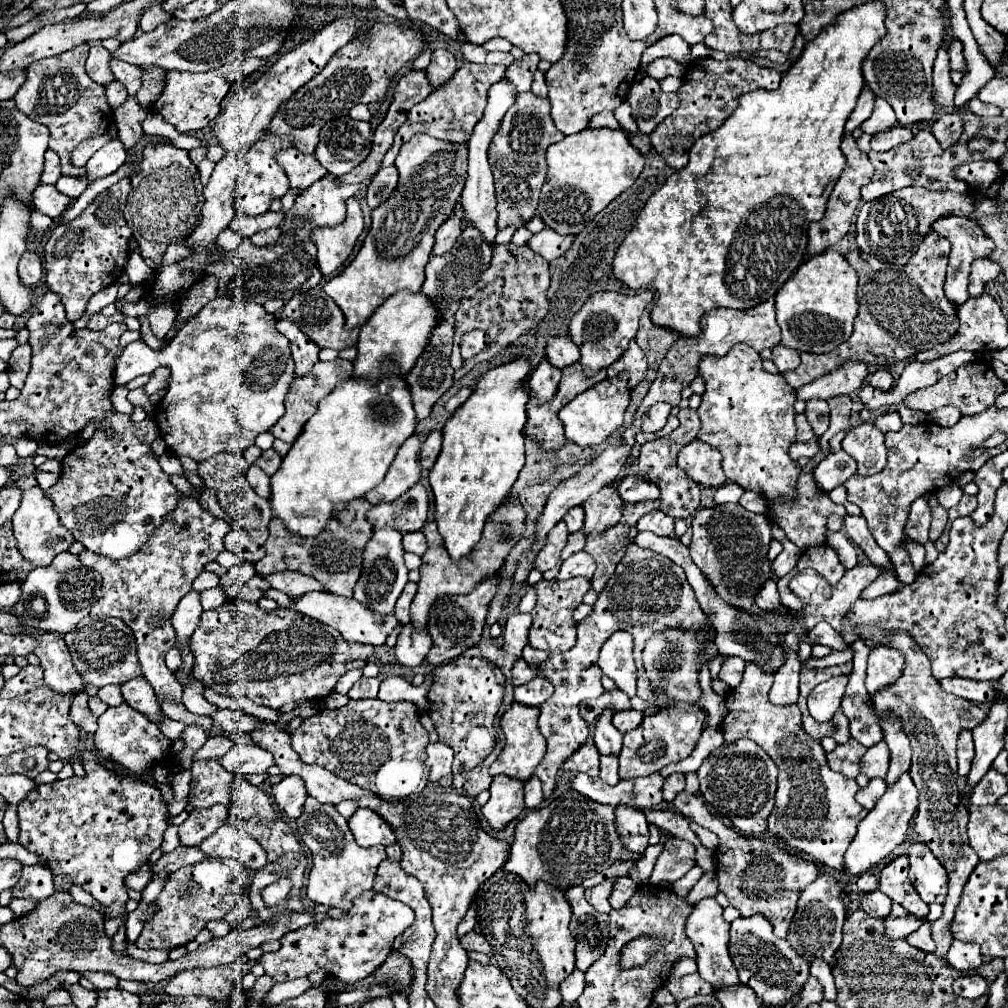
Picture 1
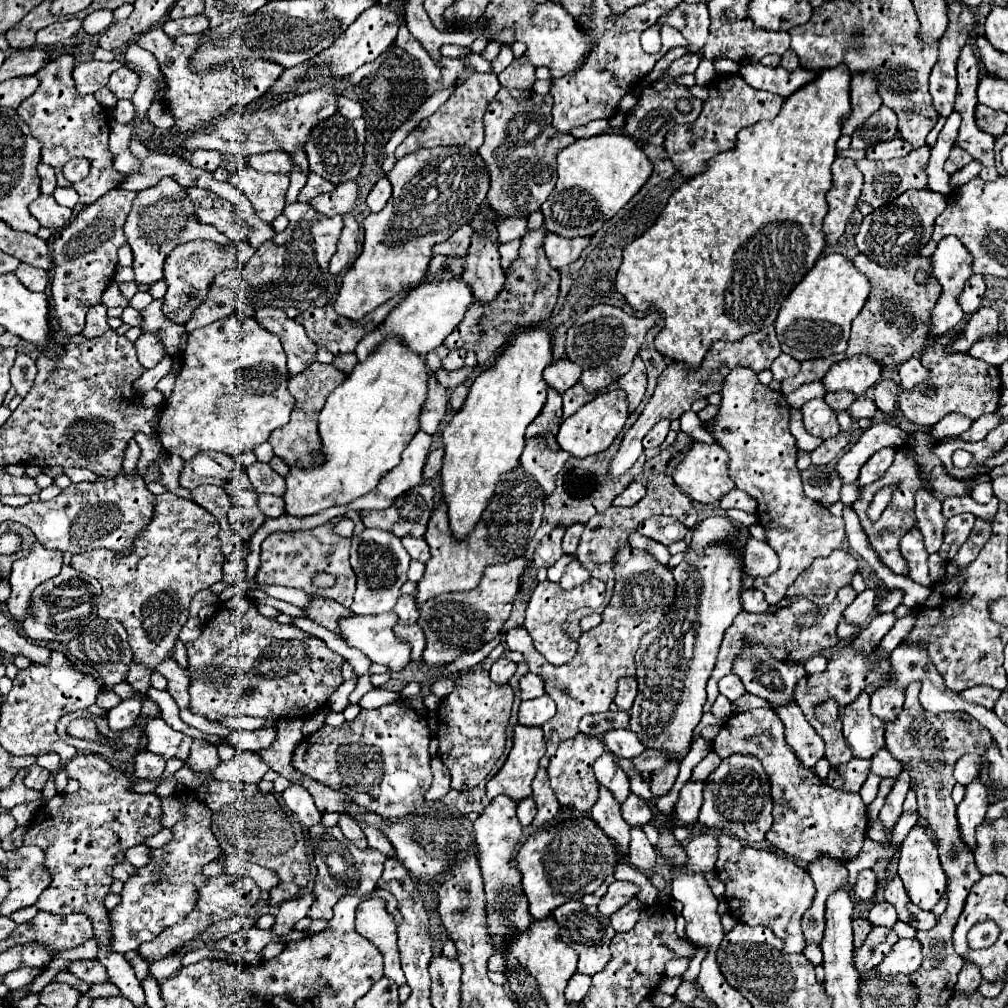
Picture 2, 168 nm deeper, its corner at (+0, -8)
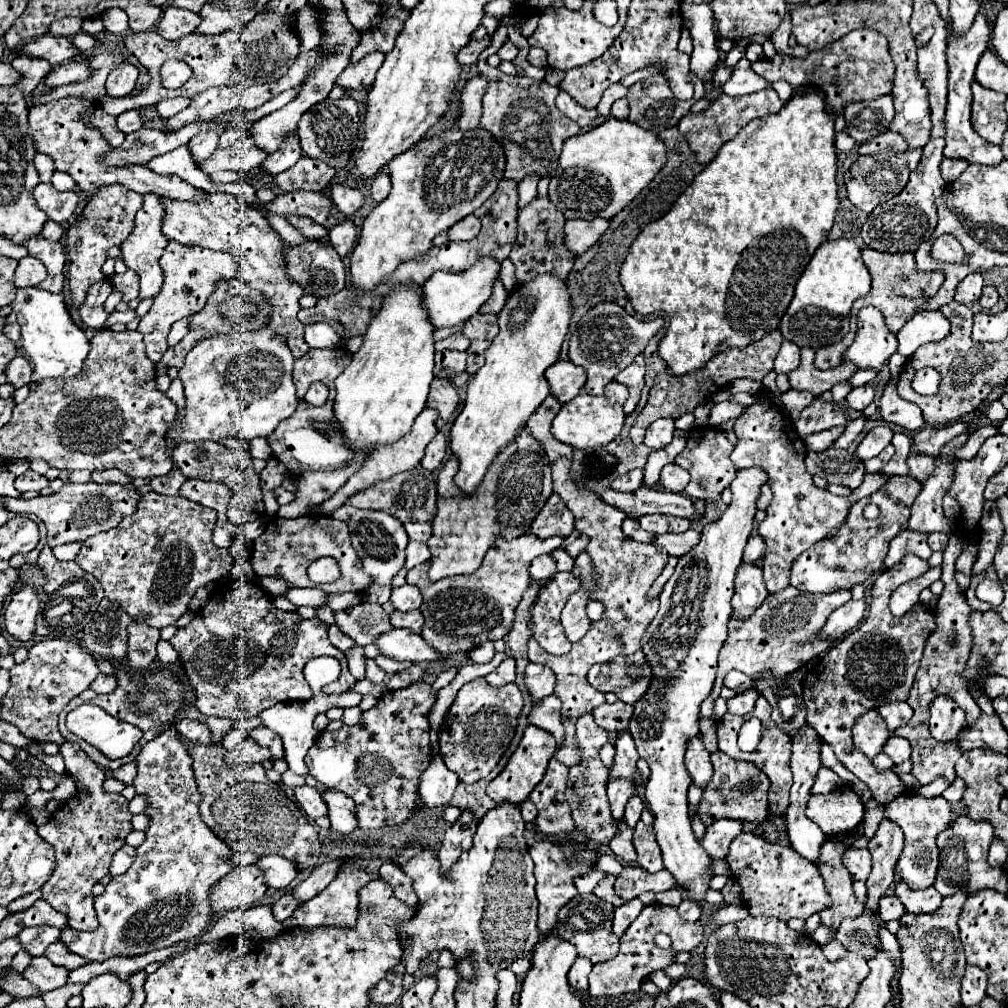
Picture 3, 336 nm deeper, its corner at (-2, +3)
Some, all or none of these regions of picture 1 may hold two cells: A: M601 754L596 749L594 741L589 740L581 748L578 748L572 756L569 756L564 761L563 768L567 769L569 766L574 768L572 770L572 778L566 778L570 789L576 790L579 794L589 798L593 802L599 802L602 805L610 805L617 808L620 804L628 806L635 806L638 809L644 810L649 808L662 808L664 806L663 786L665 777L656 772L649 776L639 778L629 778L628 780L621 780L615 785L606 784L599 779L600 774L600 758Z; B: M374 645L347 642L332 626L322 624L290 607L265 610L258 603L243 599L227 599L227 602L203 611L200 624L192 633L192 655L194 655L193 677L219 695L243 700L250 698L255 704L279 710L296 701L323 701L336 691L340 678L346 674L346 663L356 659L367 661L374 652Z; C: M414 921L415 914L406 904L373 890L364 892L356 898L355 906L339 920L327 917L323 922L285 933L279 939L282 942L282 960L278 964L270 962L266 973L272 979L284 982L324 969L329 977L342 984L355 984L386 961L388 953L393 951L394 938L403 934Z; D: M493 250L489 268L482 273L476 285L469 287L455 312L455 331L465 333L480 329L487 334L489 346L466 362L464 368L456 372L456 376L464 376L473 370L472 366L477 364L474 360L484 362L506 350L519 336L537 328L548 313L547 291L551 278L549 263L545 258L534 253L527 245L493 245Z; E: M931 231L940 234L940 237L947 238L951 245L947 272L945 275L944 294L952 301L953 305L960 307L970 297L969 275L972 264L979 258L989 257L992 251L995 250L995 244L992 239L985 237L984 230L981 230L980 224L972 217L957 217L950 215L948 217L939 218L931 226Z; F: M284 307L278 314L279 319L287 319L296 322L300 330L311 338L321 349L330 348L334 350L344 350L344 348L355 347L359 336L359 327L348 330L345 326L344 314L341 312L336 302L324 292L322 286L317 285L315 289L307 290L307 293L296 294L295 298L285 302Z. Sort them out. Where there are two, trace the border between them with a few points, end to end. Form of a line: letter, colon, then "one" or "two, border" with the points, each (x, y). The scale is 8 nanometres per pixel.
A: two, border (574, 773), (582, 772), (598, 779)
B: one
C: one
D: one
E: one
F: one

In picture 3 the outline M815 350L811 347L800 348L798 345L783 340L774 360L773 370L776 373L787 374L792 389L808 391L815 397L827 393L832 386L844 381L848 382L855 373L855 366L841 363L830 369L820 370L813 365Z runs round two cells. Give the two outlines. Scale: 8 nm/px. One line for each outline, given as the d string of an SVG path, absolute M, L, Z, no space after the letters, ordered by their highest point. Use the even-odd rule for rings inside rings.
M783 340L778 356L774 360L773 370L778 374L791 373L797 369L800 360L801 348L790 341Z
M811 347L801 348L801 360L797 369L787 373L792 389L808 391L818 397L827 393L837 383L848 382L855 373L855 366L849 363L841 363L825 370L816 369L813 365L814 356L815 350Z

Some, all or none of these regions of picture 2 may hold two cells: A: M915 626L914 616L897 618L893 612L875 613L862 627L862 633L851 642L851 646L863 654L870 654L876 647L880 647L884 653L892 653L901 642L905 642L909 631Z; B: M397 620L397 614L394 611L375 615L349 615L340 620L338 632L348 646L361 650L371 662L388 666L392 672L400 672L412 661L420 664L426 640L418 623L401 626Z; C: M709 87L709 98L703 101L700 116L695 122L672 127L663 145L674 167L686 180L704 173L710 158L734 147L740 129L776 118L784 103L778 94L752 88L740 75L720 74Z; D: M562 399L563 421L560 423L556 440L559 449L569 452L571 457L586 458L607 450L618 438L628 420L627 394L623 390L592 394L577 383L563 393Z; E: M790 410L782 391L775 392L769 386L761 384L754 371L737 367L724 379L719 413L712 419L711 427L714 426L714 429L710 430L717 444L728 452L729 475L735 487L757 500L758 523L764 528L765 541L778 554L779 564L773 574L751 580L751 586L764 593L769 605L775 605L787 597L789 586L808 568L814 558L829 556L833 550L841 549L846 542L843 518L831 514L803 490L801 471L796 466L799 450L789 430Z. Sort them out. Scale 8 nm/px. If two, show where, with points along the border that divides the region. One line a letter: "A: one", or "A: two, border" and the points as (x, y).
A: two, border (897, 618), (893, 626), (881, 638), (879, 646)
B: two, border (397, 623), (393, 627), (393, 631), (409, 645), (413, 660)
C: one
D: two, border (597, 394), (580, 407), (563, 419)
E: one

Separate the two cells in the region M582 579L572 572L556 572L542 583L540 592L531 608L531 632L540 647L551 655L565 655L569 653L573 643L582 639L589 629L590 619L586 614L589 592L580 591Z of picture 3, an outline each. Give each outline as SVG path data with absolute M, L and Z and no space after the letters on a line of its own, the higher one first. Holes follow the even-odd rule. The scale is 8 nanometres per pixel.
M556 572L542 583L531 608L531 632L540 647L551 655L569 653L572 643L561 625L561 611L573 593L582 589L582 579L572 572Z
M588 591L573 593L561 611L561 625L570 643L577 643L589 629L590 619L586 614L589 601Z

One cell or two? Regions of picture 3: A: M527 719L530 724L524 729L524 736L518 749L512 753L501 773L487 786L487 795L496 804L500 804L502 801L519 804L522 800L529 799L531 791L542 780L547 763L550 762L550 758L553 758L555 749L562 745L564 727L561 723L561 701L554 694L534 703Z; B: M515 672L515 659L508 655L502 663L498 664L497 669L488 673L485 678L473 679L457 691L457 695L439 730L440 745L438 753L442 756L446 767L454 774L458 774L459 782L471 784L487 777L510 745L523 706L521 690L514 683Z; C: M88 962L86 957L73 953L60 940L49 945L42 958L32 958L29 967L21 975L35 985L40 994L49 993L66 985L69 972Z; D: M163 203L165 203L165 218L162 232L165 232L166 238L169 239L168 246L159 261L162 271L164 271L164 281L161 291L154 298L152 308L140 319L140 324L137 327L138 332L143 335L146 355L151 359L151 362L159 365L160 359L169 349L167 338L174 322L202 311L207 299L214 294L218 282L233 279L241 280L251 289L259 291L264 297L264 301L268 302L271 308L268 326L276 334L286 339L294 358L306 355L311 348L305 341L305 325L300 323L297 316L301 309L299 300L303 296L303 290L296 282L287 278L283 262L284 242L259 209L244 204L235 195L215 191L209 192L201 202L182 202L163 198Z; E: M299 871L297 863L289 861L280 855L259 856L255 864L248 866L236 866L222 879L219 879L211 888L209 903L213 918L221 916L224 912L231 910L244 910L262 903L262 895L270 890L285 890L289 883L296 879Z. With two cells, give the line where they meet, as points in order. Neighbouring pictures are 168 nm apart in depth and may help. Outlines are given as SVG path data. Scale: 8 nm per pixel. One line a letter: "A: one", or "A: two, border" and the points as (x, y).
A: two, border (530, 724), (548, 731), (554, 737), (557, 745)
B: two, border (484, 678), (494, 686), (513, 682)
C: two, border (44, 956), (51, 962), (64, 966), (68, 972)
D: two, border (169, 240), (227, 251), (235, 262), (236, 278)
E: two, border (254, 864), (258, 867), (263, 875), (265, 884), (270, 889)

